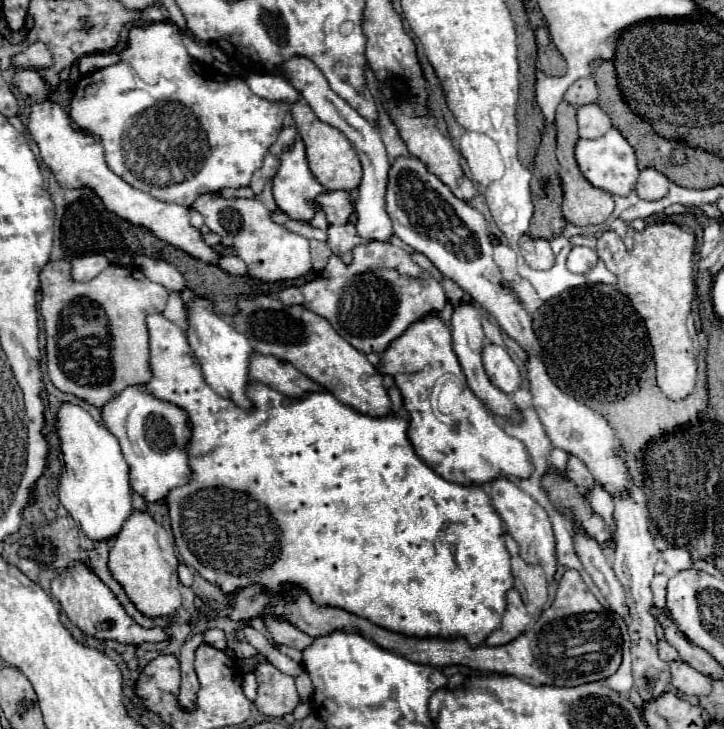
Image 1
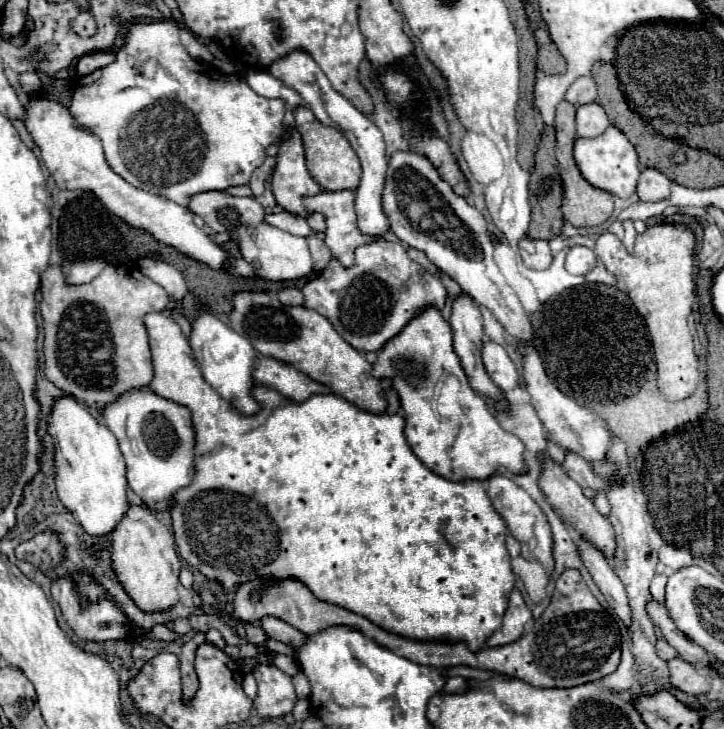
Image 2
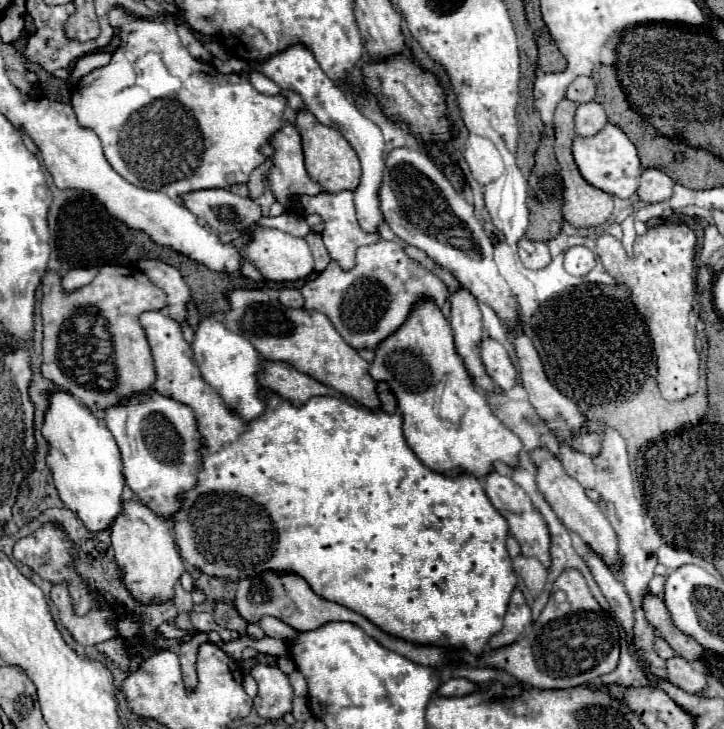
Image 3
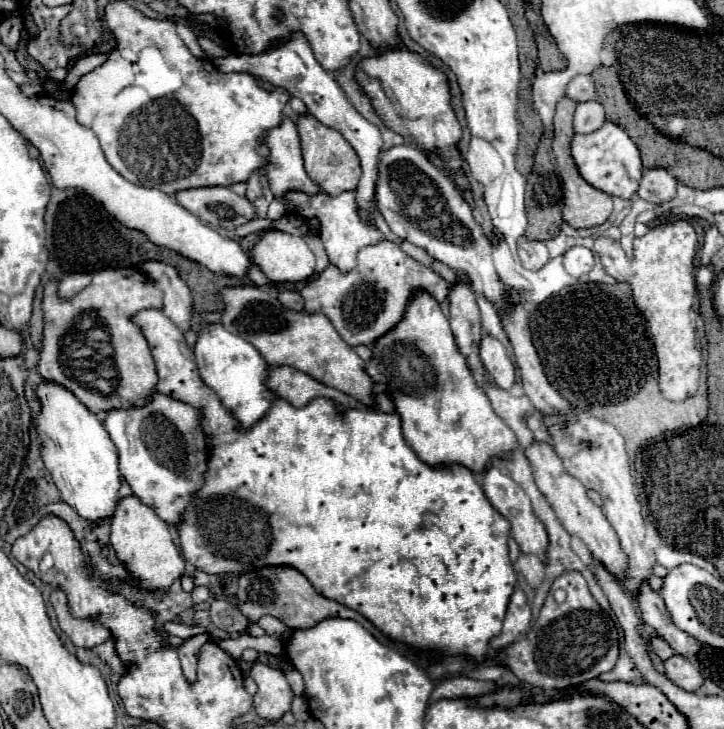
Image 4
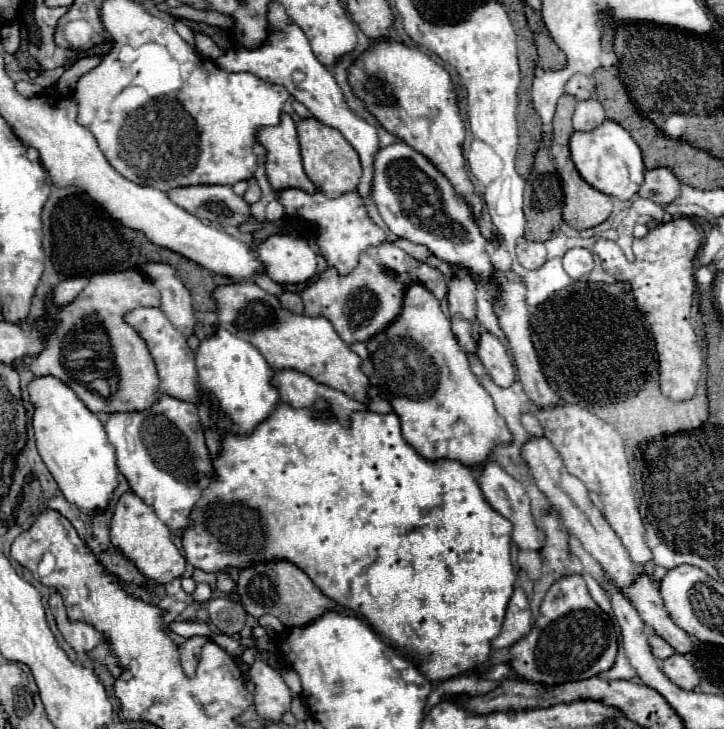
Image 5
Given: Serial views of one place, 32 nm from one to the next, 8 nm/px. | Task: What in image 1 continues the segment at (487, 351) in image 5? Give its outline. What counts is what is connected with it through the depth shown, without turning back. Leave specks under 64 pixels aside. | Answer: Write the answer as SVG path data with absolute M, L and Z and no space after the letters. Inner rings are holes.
M490 344L484 348L482 356L484 356L484 370L496 388L500 388L506 394L512 394L522 386L520 370L502 346Z

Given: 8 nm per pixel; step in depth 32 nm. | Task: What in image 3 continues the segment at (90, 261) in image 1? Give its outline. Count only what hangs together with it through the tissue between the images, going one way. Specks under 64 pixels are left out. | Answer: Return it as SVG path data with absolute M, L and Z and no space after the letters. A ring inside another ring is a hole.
M92 264L92 266L76 266L72 268L64 278L62 278L62 284L66 290L72 290L72 288L80 288L88 282L92 282L92 278L100 272L100 264Z

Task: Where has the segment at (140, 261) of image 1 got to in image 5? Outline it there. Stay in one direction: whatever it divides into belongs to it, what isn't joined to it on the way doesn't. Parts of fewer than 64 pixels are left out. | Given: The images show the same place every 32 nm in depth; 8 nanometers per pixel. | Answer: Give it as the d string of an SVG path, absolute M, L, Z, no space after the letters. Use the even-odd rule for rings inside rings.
M148 262L142 266L142 270L162 294L162 312L184 336L190 336L194 330L192 298L184 282L176 278L174 268L168 264Z

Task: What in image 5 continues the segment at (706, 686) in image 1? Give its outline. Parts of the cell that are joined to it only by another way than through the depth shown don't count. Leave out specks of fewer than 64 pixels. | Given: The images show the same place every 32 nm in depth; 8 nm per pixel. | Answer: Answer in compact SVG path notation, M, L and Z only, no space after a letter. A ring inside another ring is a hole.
M674 654L668 660L662 662L662 672L680 688L684 690L694 690L700 684L700 674L694 668L694 664L682 656L682 654Z

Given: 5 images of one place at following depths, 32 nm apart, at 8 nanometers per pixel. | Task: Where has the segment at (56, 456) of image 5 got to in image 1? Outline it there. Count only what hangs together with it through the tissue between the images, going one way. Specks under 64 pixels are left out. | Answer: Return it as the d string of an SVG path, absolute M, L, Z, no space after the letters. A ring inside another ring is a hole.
M64 404L58 410L58 434L62 442L64 472L58 484L58 498L84 534L94 540L112 540L120 534L124 522L132 516L132 486L128 464L120 452L118 440L80 406Z

